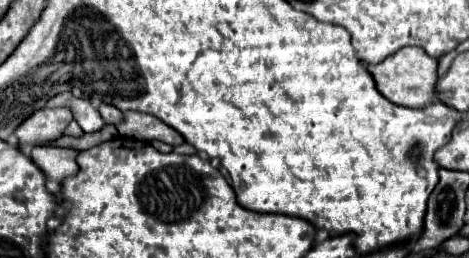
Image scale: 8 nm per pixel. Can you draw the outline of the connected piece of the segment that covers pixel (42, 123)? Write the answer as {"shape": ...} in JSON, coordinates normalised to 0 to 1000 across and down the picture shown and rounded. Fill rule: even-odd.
{"shape":[[[141,415],[85,422],[34,500],[34,531],[47,562],[94,562],[98,547],[132,531],[136,492],[145,492],[154,461],[154,430]]]}

